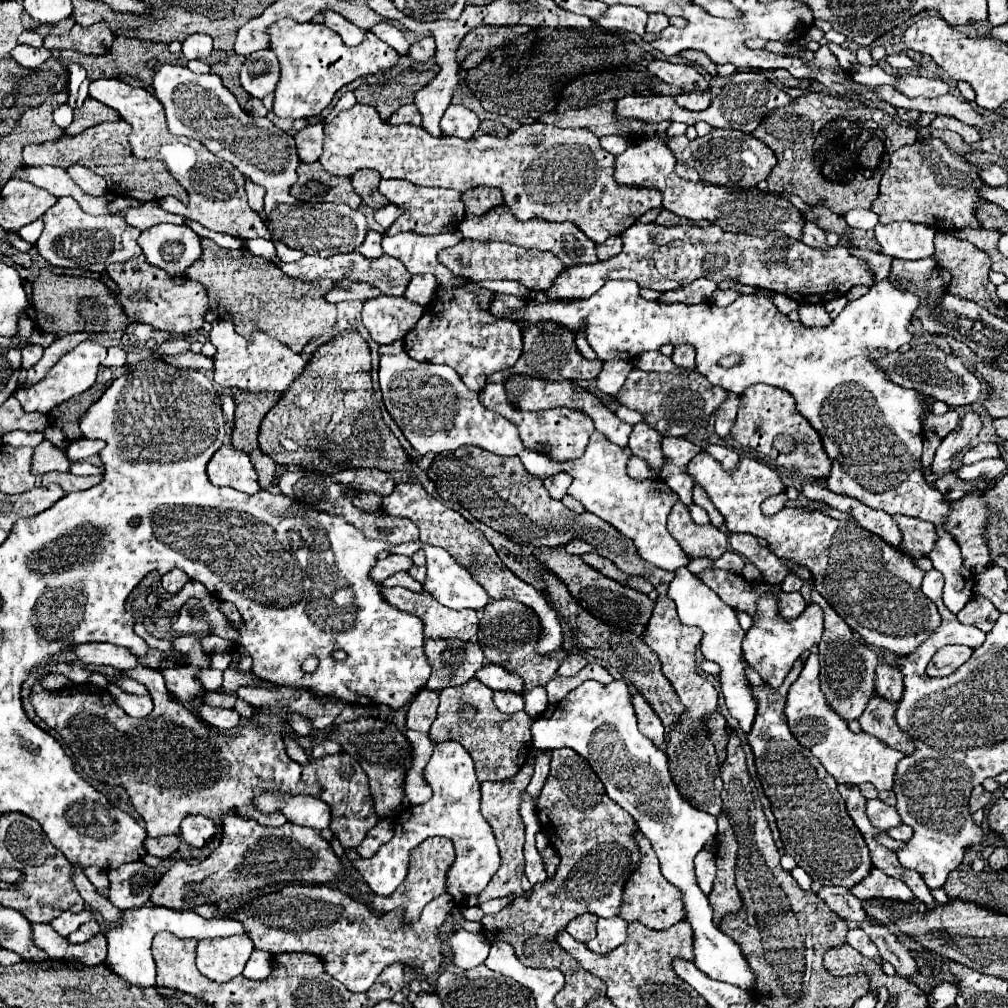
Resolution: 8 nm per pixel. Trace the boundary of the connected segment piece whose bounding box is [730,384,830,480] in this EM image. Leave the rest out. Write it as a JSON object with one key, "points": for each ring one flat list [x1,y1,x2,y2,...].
{"points":[[754,384,740,396,740,410,736,424,730,432,742,446,754,448,756,452,768,456,778,466,786,470,796,470,800,476,810,480,826,480,830,476,830,456,822,450,820,434,802,418,796,410,794,396,788,390,768,386,768,384]]}

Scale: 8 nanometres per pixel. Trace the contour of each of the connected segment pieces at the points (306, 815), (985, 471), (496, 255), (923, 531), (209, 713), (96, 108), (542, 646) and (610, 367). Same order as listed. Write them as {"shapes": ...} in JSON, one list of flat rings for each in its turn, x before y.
{"shapes":[[[261,794,254,798,253,805,264,814,282,812,290,822,308,826,314,830,324,830,330,826,332,812,326,802,307,794,272,795]],[[988,458,988,460,980,460,974,462,970,466,962,466,958,470,958,476,964,480,970,478,986,478,986,480,994,480,1006,474,1006,464,1002,458]],[[460,240,458,246,454,248,446,248,438,252,438,262,444,264,448,270,452,270,454,274,460,274,468,280,516,280,520,284,524,284,528,290,536,292,536,290,548,290,554,282,554,276,558,276,564,266,562,262,558,262,558,258,554,258,554,254,550,252,542,252,542,250,528,250,528,248,520,248,508,242,472,242,472,240]],[[896,514,892,518,898,524,900,534,902,534,900,546,912,558,924,558,930,554,930,550,934,550,934,542,938,542,938,534,936,534,936,528,932,522,916,520,916,518,910,518,904,514]],[[200,704,196,708,198,716,202,720,206,720,208,724,216,726,216,728,222,728,222,730,232,730,234,726,238,726,240,722,240,714,236,710,224,710,224,708,212,708,212,706,204,706]],[[86,98,82,108,76,108,74,110,74,120,72,124,64,130,66,134,80,134,84,132,86,128,92,128,96,124,102,124,102,122,116,122,118,120,118,112,116,110,110,110,110,106,106,104,100,104,98,100,94,98]],[[396,484,394,492,382,500,382,506,384,506,386,514,410,518,420,528,420,542,430,544,430,546,446,548,462,566,470,568,474,578,478,578,478,582,484,586,484,590,488,592,490,598,494,598,494,600,512,598,512,600,518,600,526,606,530,604,530,608,540,616,540,622,542,622,542,638,538,640,538,646,536,646,538,654,550,654,550,652,562,648,564,632,560,630,556,610,548,604,548,600,542,600,544,596,538,590,534,590,530,584,516,578,500,562,500,558,496,556,496,550,492,548,492,544,460,512,454,512,448,506,444,506,442,502,438,502,436,498,432,498,420,484]],[[620,358,604,362,604,368,596,378,598,390,602,390,606,394,616,394,622,388,622,384,626,380,626,374,630,374,632,368,634,368,632,362,620,360]]]}

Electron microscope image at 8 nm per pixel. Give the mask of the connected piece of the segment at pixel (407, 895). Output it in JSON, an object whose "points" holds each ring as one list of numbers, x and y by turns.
{"points":[[426,838,422,844,418,844,412,854,410,854,410,866,408,866,408,876,404,878,404,882,398,886,398,890,390,896,378,896,374,892,364,894,366,902,378,912,378,914,388,914,394,910,402,910,402,926,410,926,414,920,420,918,424,906,446,894,446,874,450,870,450,866,454,864,454,846,448,838]]}

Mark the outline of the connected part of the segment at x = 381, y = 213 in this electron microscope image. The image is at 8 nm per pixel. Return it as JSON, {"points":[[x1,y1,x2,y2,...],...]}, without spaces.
{"points":[[386,204,386,206,382,206,378,212,376,212,376,222,382,226,382,228,388,228,388,226,392,226,392,222,398,218,402,214,402,210,398,208,398,206,394,206,394,204]]}

